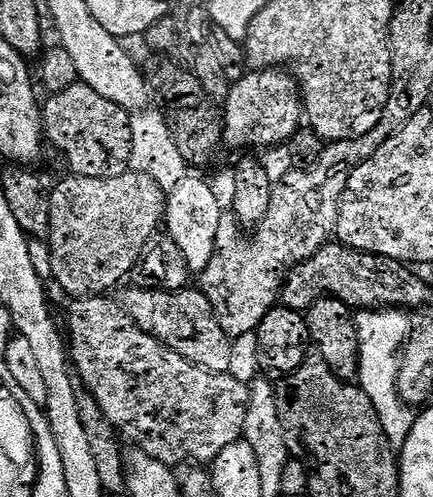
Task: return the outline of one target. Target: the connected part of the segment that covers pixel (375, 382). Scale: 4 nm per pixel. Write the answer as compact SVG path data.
M385 307L362 309L355 316L359 337L358 385L370 397L387 439L393 448L399 449L409 439L416 416L415 410L402 401L397 389L398 350L411 327L411 318L399 308Z

